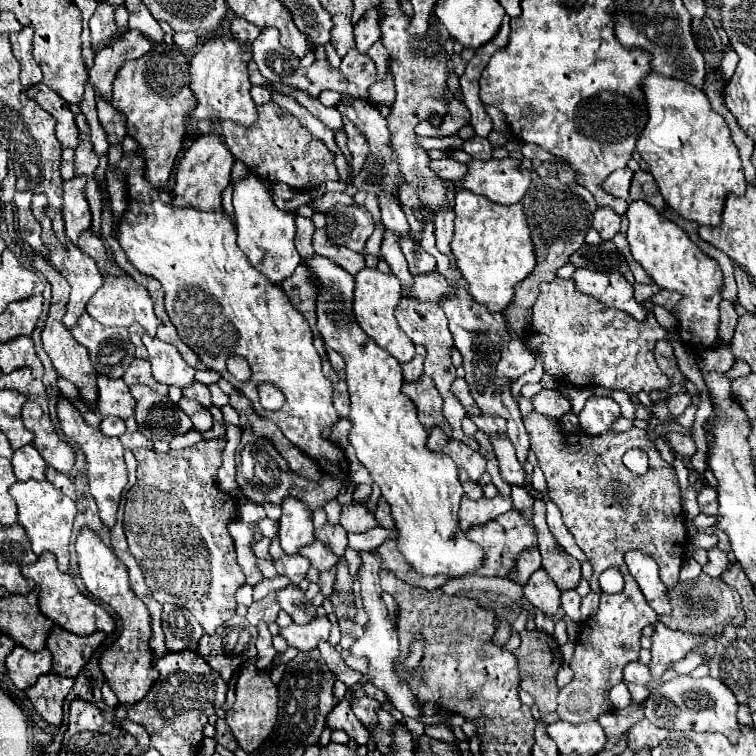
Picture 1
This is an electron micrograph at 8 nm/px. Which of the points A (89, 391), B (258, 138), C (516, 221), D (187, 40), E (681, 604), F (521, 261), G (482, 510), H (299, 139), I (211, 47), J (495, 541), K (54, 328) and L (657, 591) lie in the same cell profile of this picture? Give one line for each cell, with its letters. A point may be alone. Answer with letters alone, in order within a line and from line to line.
A K
B H
C F
D
E
G
I
J
L

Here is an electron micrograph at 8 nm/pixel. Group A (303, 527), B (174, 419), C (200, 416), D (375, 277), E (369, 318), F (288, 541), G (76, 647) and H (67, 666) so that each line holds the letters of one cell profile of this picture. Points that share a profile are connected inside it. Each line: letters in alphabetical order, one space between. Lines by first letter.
A F
B
C
D E
G H

